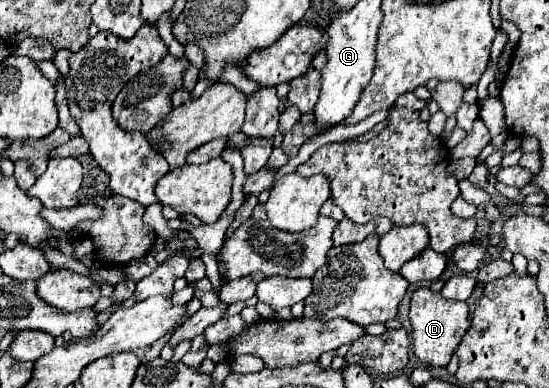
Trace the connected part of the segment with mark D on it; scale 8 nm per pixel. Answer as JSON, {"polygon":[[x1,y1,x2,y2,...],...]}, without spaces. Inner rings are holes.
{"polygon":[[418,288,412,294,410,302,410,322,412,322,412,338,414,338,414,354,430,366,446,366,456,352,462,336,470,328,470,312,466,302,454,302,442,298,440,292,432,292,430,288]]}

